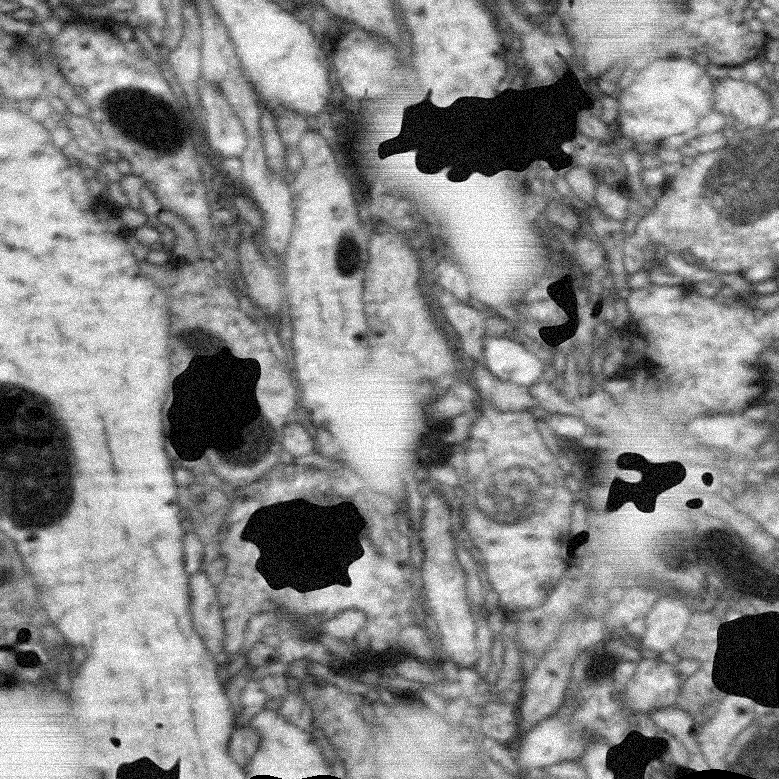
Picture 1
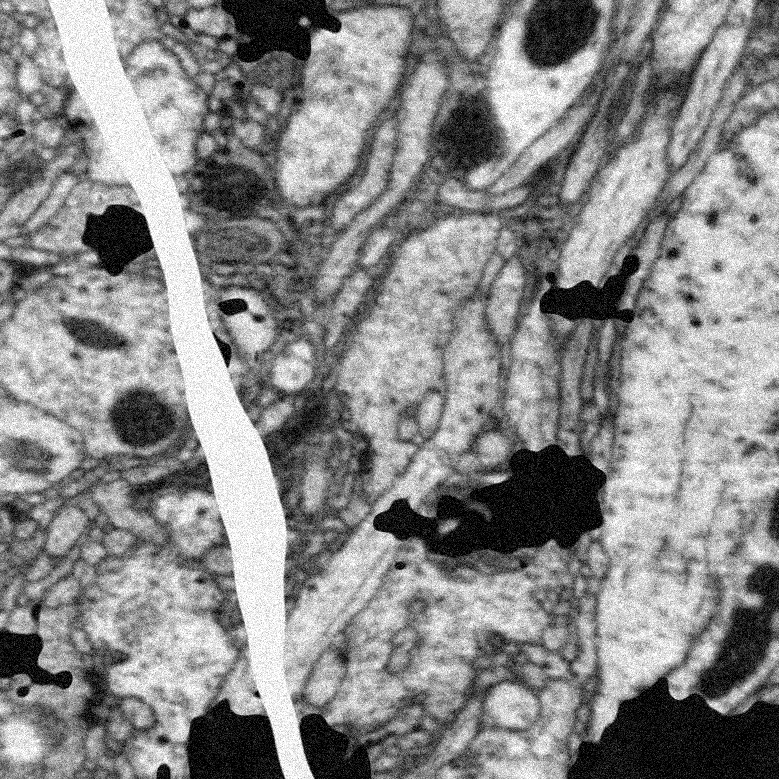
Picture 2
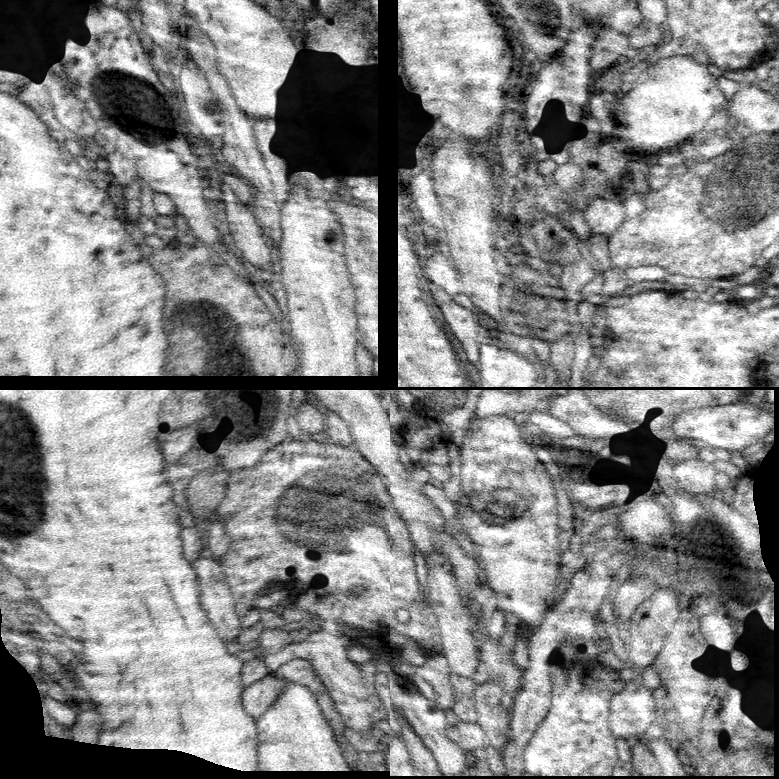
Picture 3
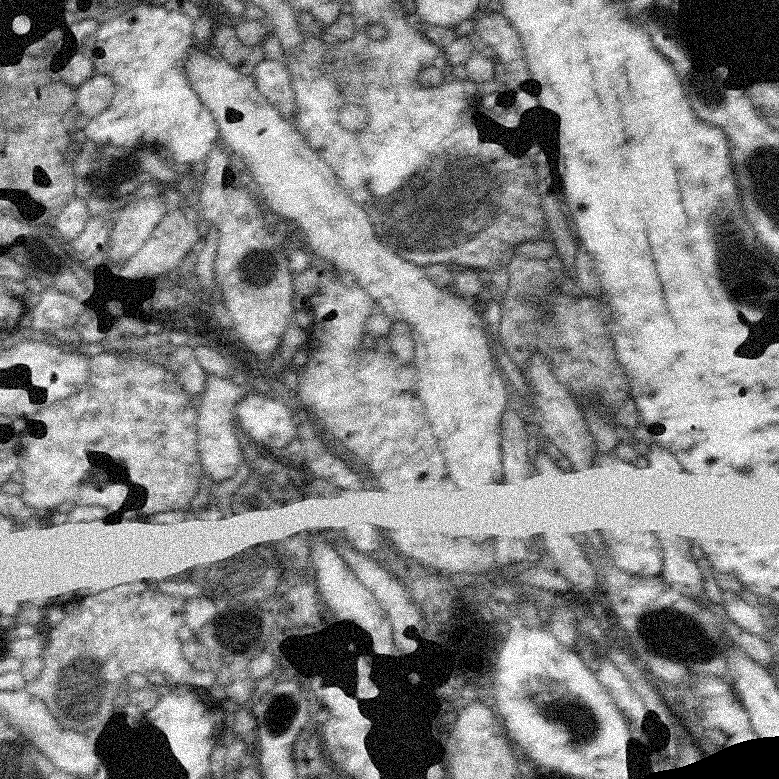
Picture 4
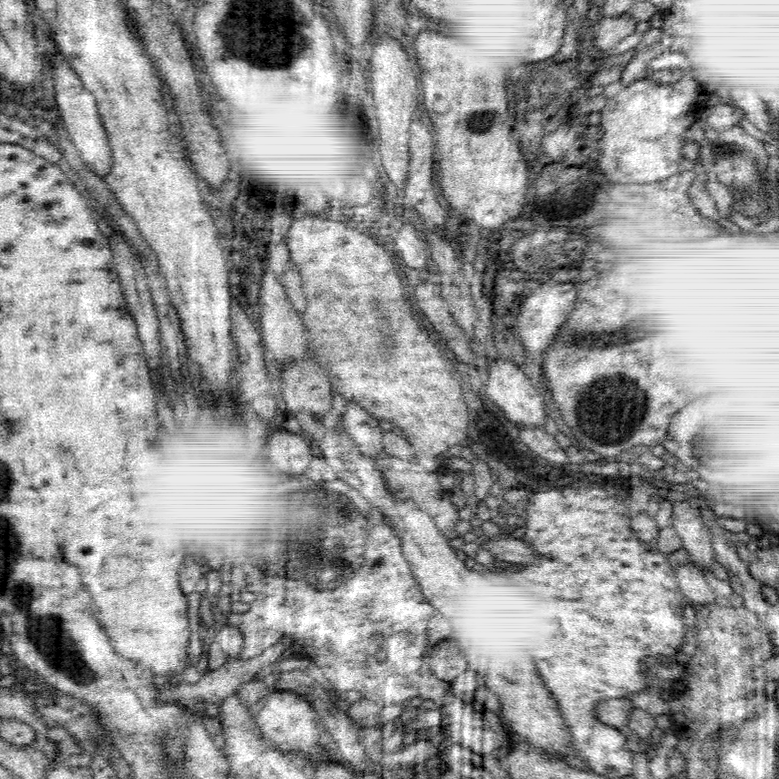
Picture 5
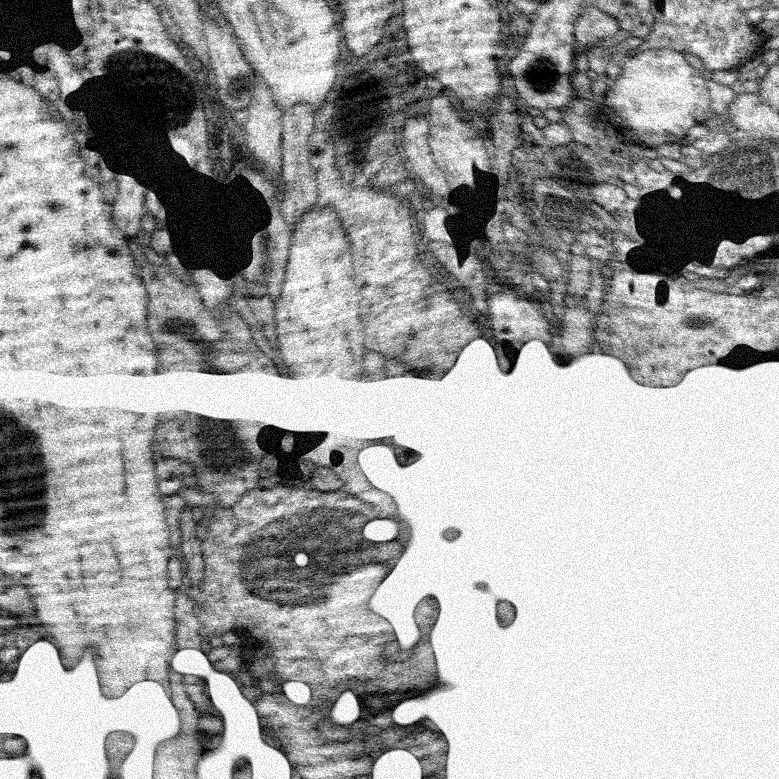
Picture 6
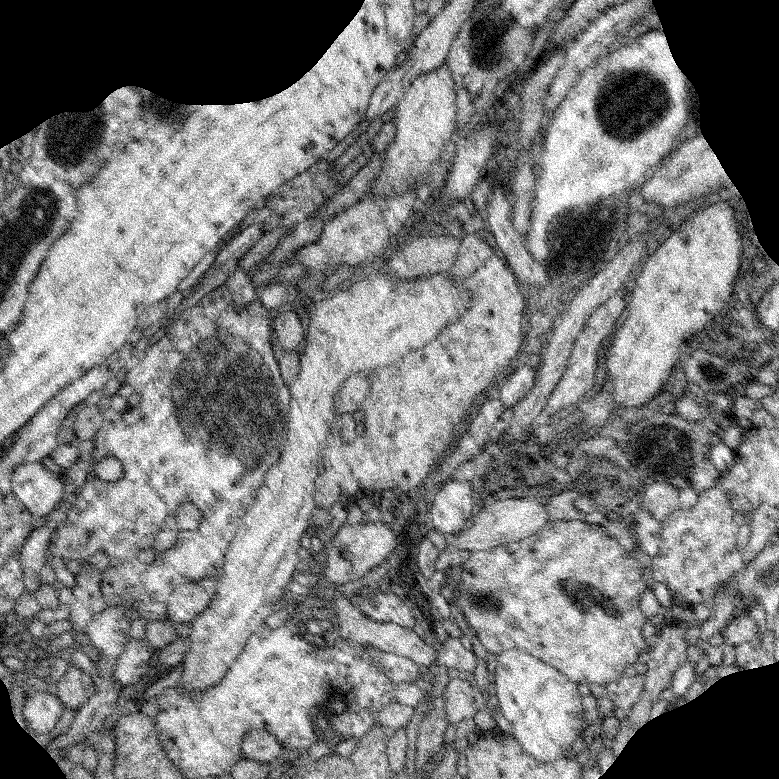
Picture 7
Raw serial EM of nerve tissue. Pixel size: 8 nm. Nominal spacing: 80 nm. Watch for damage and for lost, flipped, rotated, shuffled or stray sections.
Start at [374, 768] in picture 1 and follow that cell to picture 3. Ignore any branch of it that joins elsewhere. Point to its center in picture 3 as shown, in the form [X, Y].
[321, 521]

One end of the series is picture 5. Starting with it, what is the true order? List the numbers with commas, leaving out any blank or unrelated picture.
5, 2, 7, 4, 6, 3, 1

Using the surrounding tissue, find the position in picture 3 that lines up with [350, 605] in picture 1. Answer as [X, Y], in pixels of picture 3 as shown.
[360, 579]

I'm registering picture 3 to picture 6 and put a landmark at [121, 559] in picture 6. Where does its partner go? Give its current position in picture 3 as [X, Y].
[125, 545]

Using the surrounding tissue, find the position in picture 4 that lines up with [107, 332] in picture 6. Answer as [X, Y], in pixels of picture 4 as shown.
[661, 372]

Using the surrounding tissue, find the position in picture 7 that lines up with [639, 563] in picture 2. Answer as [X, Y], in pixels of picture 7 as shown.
[128, 285]

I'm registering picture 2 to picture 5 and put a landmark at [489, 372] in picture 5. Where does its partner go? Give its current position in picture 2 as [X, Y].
[313, 355]

